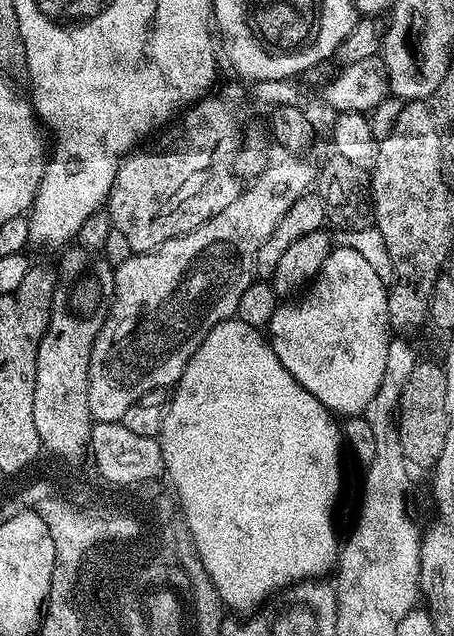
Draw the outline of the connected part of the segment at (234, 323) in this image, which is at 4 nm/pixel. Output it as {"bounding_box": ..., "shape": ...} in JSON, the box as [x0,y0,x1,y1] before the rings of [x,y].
{"bounding_box":[156,318,344,612],"shape":[[[240,318],[225,319],[216,325],[204,337],[202,344],[192,353],[184,373],[180,376],[172,394],[168,399],[168,406],[162,417],[162,430],[156,438],[162,456],[166,462],[166,475],[174,482],[173,494],[176,503],[182,506],[182,515],[186,518],[186,527],[190,530],[192,550],[201,561],[203,569],[208,573],[212,585],[216,585],[216,593],[220,593],[223,604],[231,612],[238,612],[246,606],[261,608],[271,597],[277,596],[294,586],[295,583],[305,583],[326,577],[326,574],[335,570],[340,550],[340,535],[334,528],[334,506],[338,503],[338,494],[342,491],[342,451],[344,455],[344,435],[340,430],[337,418],[322,404],[276,357],[269,338],[259,328],[248,325]]]}

